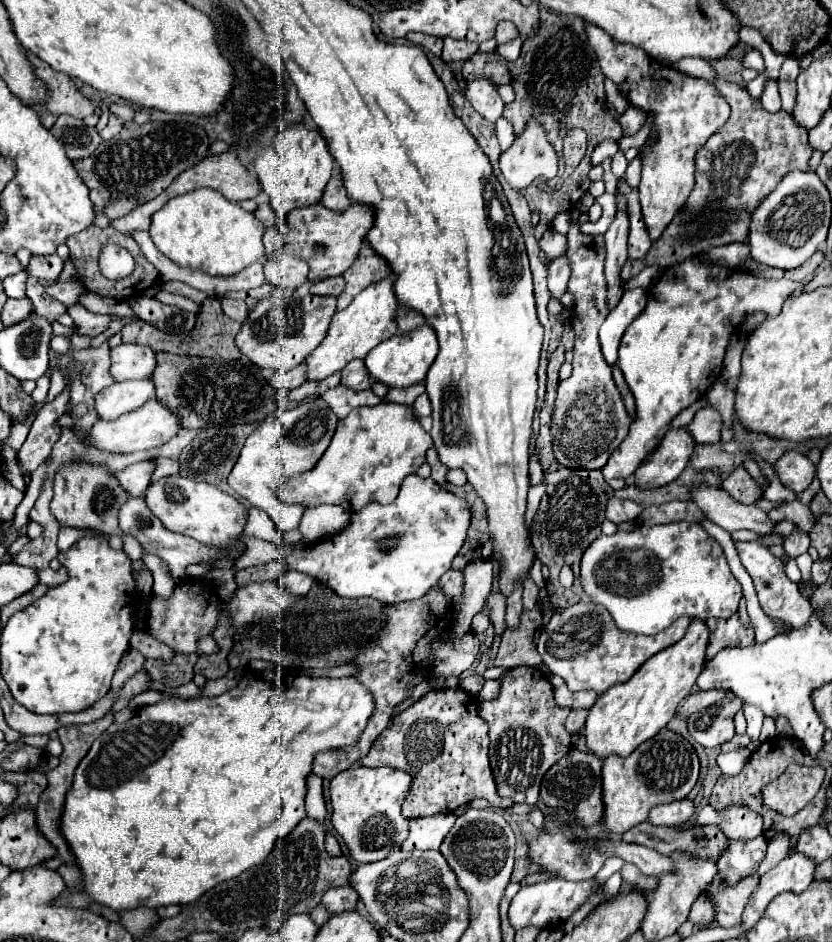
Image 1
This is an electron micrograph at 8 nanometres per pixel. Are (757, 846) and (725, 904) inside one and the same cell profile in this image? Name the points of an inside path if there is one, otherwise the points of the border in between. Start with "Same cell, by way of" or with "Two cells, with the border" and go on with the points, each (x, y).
Two cells, with the border (719, 875), (721, 876), (721, 881), (723, 881), (725, 885), (736, 885), (739, 884), (741, 881), (744, 881), (745, 879), (756, 877)

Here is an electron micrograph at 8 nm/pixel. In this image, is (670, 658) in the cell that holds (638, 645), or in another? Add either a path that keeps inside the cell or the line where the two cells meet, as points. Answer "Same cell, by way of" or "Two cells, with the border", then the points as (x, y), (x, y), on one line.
Two cells, with the border (608, 691), (616, 684), (627, 682), (648, 658), (654, 657), (654, 654), (681, 641), (685, 637), (686, 630), (689, 629), (691, 617)

